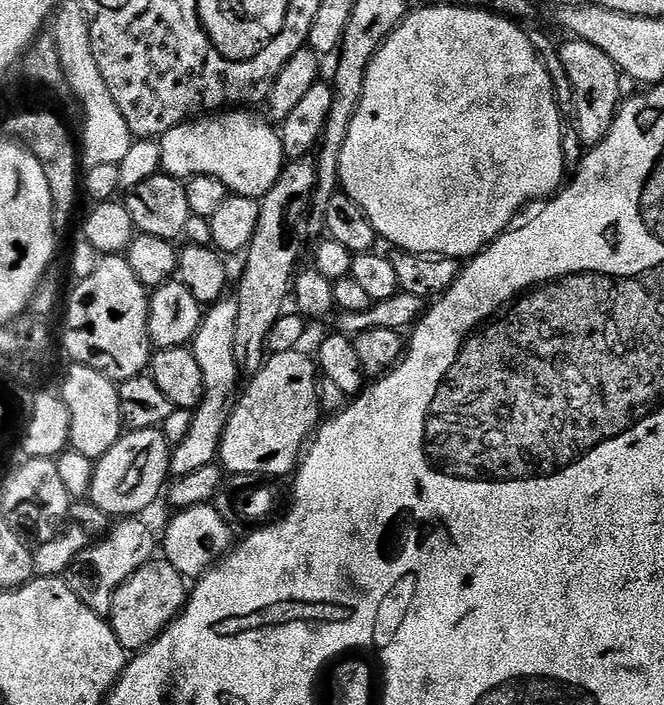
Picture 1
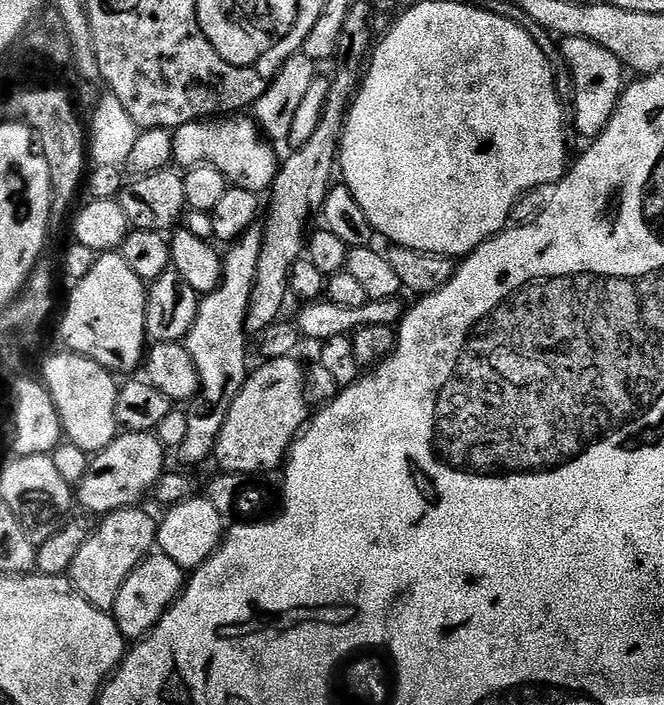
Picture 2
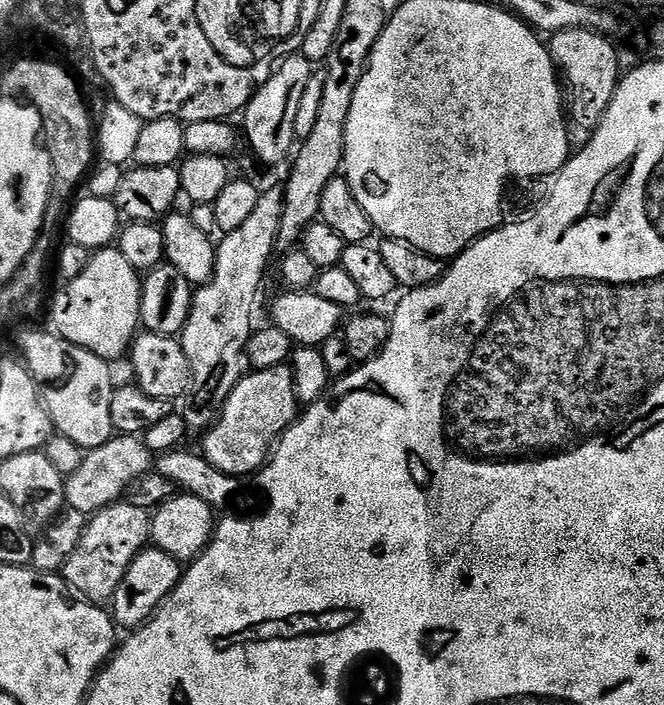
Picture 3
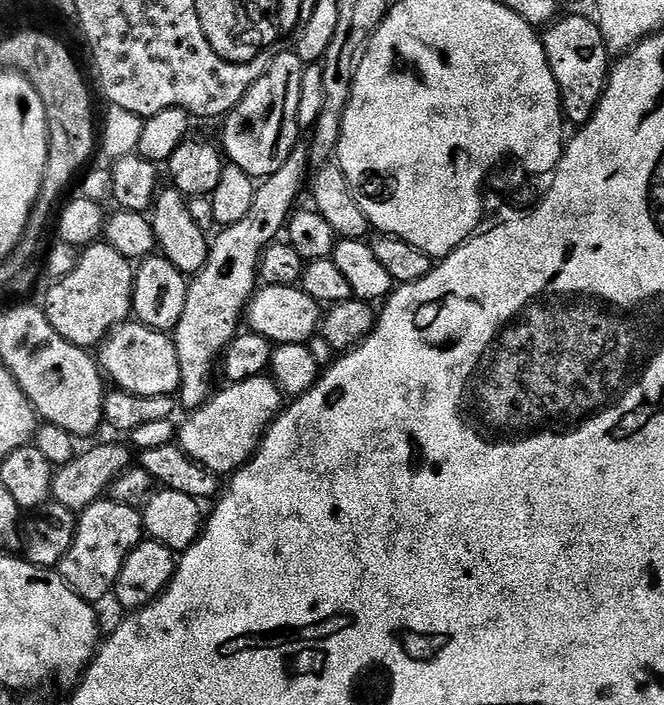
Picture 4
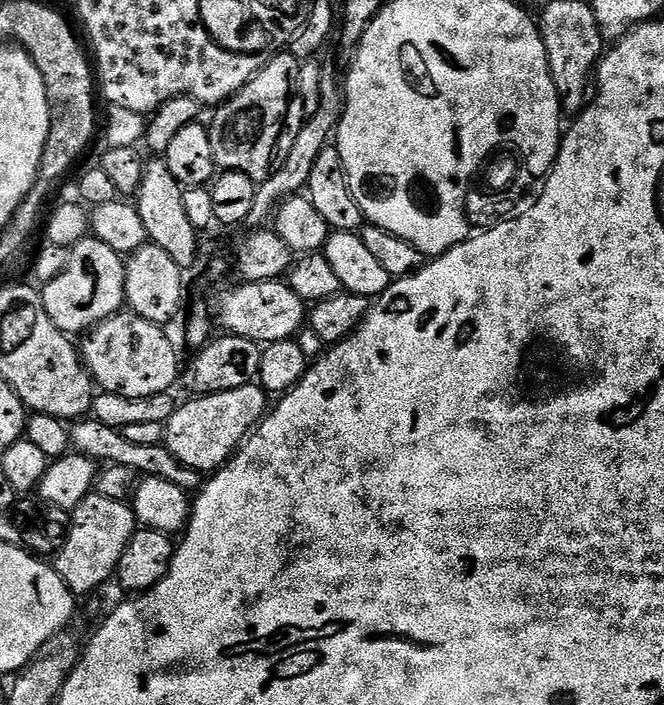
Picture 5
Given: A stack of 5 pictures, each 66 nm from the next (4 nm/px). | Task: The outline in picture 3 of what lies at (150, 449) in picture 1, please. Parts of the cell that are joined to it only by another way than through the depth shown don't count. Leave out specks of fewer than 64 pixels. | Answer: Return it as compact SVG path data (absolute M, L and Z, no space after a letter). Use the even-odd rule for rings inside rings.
M116 434L102 446L85 455L82 466L64 481L64 498L68 508L85 514L97 512L107 504L115 504L127 493L130 482L153 467L154 456L145 441L136 434Z

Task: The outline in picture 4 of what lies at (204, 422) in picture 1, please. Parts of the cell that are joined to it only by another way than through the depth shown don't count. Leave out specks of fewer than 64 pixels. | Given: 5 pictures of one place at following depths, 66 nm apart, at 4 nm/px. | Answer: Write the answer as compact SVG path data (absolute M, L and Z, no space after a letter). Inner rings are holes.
M300 142L290 154L290 158L282 162L279 170L274 170L274 174L259 181L254 203L242 217L242 222L221 227L220 233L217 231L211 237L208 257L202 270L189 279L186 310L182 310L182 318L174 329L180 367L178 400L183 407L185 404L188 410L195 410L207 404L213 395L212 375L218 372L218 361L241 331L248 303L257 291L260 256L269 244L279 237L276 235L285 231L297 207L296 198L303 186L305 189L309 176L310 148L307 143Z

